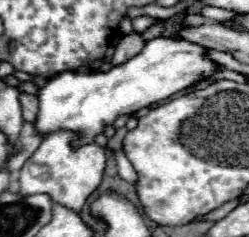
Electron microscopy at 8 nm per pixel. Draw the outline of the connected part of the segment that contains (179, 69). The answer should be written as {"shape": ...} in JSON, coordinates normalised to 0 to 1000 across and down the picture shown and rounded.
{"shape":[[[627,156],[594,173],[554,232],[490,274],[458,274],[442,300],[257,300],[161,376],[161,468],[137,536],[177,570],[233,544],[313,553],[329,586],[305,595],[297,620],[361,603],[426,527],[450,527],[466,494],[530,485],[602,451],[602,435],[659,426],[884,300],[892,274],[827,249],[835,215],[835,198],[747,165]]]}

